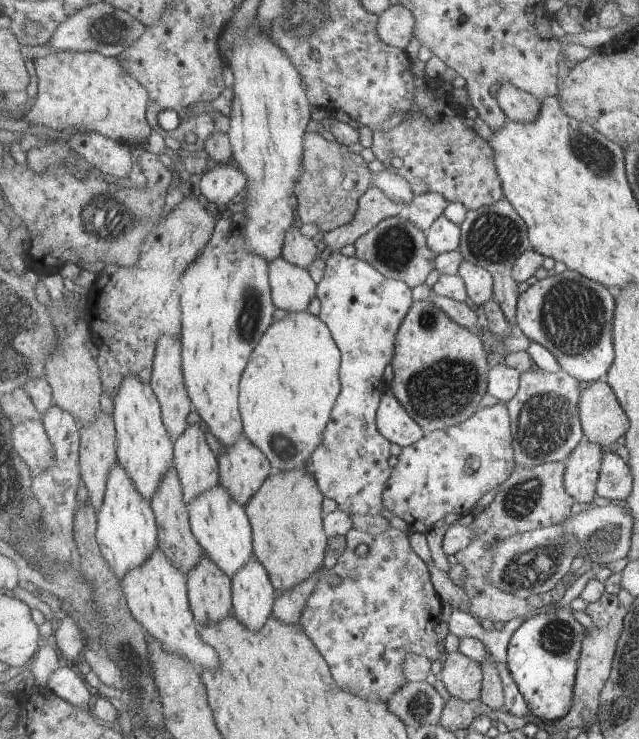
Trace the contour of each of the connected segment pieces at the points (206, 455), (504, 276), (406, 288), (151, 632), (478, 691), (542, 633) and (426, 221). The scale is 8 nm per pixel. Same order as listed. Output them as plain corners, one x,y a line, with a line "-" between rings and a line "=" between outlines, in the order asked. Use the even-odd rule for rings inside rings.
198,424
190,425
181,434
174,443
174,453
174,464
188,505
221,483
218,457
211,452
=
503,198
499,202
495,202
493,206
468,212
460,225
460,229
462,230
459,248
461,254
463,254
465,261
477,262
493,274
495,282
494,297
501,304
509,322
516,326
515,331
518,333
518,302
522,292
519,290
519,282
515,280
513,275
513,269
519,258
523,254
527,254
527,250
533,248
525,220
518,210
515,210
515,206
509,202
509,199
=
335,252
325,261
323,276
317,286
317,294
321,303
321,312
318,314
323,322
331,328
335,342
342,351
342,365
340,379
342,393
335,403
332,417
323,432
323,442
311,454
305,464
305,469
317,480
319,488
326,497
337,502
339,509
351,516
356,514
378,515
385,506
387,484
393,476
393,467
387,462
391,458
391,440
387,440
378,426
378,410
382,395
387,387
383,381
383,374
387,366
392,366
395,360
395,344
399,338
399,330
407,314
414,304
411,296
411,287
402,280
383,276
375,266
357,258
345,256
=
161,546
155,548
149,560
127,572
122,582
129,608
150,639
157,638
169,654
185,656
199,667
212,668
219,664
218,651
203,640
199,624
195,622
188,594
188,575
173,564
=
461,651
448,653
441,671
442,682
451,696
465,702
482,698
484,672
482,665
=
566,607
550,609
529,618
509,639
507,663
510,673
527,699
531,714
540,723
563,720
573,708
578,662
586,630
575,618
572,608
=
443,194
417,195
415,202
411,204
409,210
404,215
415,226
427,232
433,226
433,222
443,214
443,210
447,208
448,204
449,200

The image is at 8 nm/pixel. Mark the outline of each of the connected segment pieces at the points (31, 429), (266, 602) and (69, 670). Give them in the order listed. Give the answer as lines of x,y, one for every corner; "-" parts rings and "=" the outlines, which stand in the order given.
27,420
14,425
10,438
15,440
15,450
32,471
47,473
51,466
55,466
55,448
44,422
=
253,556
232,578
233,613
253,632
261,630
274,612
277,592
269,576
=
71,664
61,665
49,677
49,682
46,690
52,690
59,696
68,700
73,706
79,708
90,706
93,697
89,694
85,679
81,673

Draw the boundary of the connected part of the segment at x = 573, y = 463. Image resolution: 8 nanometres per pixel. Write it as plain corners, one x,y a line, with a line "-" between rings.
584,439
566,461
565,490
579,507
593,503
598,495
598,482
605,455
601,444

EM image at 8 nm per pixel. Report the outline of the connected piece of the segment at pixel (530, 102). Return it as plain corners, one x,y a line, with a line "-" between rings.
511,82
501,84
496,97
510,120
529,123
540,114
542,101

